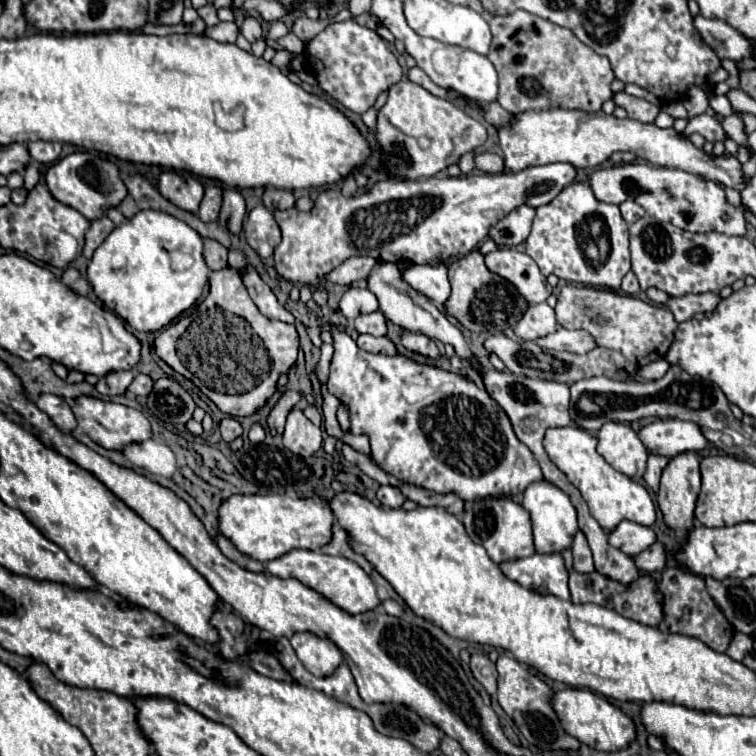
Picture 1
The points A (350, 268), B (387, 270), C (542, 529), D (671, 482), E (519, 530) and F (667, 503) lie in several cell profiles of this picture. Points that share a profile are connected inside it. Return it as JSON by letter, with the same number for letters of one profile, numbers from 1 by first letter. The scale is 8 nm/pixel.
{"A":1,"B":2,"C":3,"D":4,"E":5,"F":4}

